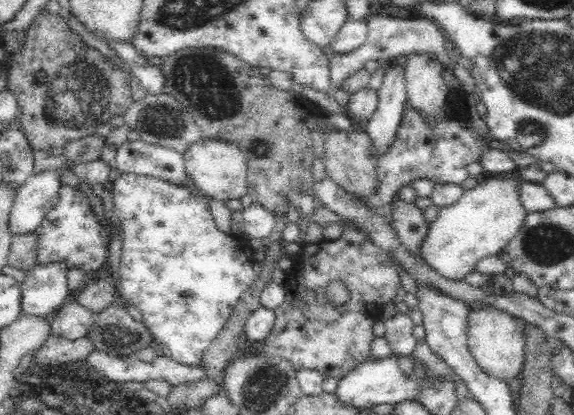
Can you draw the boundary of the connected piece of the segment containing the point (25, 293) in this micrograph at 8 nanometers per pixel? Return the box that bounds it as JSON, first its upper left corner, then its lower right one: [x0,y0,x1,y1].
[20,262,72,316]

